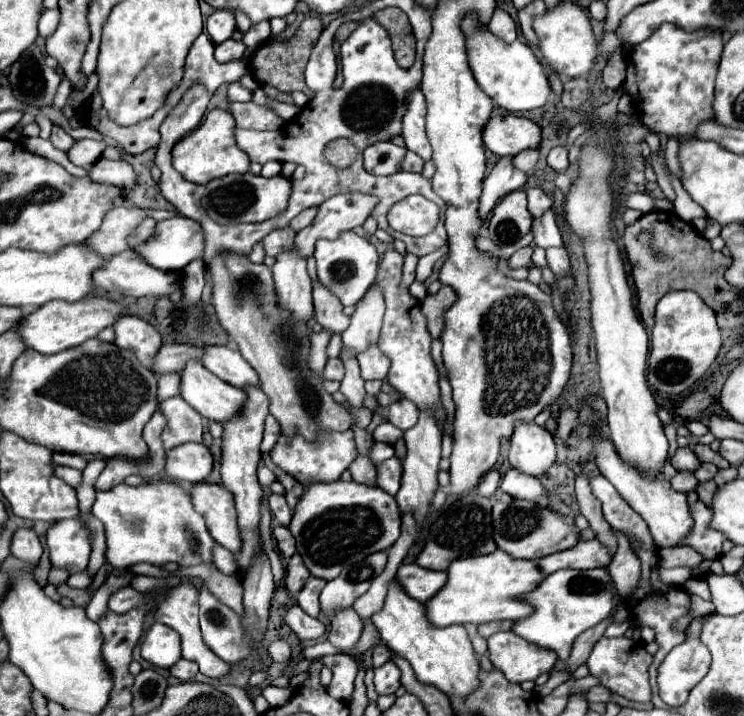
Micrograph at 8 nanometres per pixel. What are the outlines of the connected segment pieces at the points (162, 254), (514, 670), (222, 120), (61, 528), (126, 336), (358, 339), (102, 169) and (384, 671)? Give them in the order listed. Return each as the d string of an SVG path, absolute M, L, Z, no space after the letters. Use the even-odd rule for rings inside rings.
M177 215L159 221L153 237L133 251L139 251L145 263L159 271L181 271L187 263L203 257L203 231L199 223Z
M505 631L505 633L495 633L489 639L489 659L495 665L495 669L503 671L503 675L511 683L523 683L523 681L535 681L541 673L549 673L553 665L557 663L557 653L541 649L533 643L527 643L525 639L519 639L515 633Z
M223 109L209 111L205 121L173 147L173 167L191 183L205 185L229 173L247 173L249 165L249 155L235 143L235 119Z
M65 519L51 525L47 531L47 547L51 565L65 569L69 575L79 573L87 567L91 545L87 541L87 531L77 519Z
M125 315L113 325L113 329L115 345L133 351L139 363L151 369L151 359L155 359L155 351L159 351L161 347L161 335L155 331L155 327L151 327L147 321L139 317Z
M371 285L367 295L363 295L363 299L355 305L355 313L351 315L351 323L343 331L343 345L361 353L369 345L377 343L383 311L385 311L383 291L379 291L377 285Z
M99 159L89 177L97 183L107 183L115 187L137 187L137 173L127 161L109 161L109 159Z
M387 661L385 665L377 667L375 669L375 689L379 695L387 695L387 693L395 693L401 683L399 683L399 677L401 677L401 671L399 667L393 663L393 661Z

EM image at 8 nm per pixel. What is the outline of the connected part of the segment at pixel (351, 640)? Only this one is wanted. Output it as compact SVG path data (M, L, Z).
M347 607L343 611L335 611L335 615L331 617L331 631L329 631L329 641L343 649L345 653L349 653L363 629L363 621L359 619L359 615L355 613L355 609Z

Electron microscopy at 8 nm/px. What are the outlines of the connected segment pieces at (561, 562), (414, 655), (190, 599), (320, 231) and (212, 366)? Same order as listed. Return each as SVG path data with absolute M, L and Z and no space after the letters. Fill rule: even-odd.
M579 541L575 547L567 551L559 551L555 555L547 555L537 561L537 567L543 575L549 575L559 569L595 569L605 567L611 561L607 549L597 541Z
M391 581L385 605L379 613L371 617L373 625L377 627L381 641L399 657L409 661L415 671L415 677L425 683L437 687L447 697L451 695L471 695L479 685L479 659L471 647L467 631L463 625L449 625L449 627L433 627L427 623L425 605L405 595L395 581ZM403 649L403 655L401 655Z
M189 583L185 585L179 585L179 587L173 587L171 591L167 591L159 601L157 601L157 611L155 611L155 621L157 623L163 623L163 625L169 625L171 629L175 629L179 635L181 635L181 647L183 647L183 659L189 659L189 661L195 661L199 665L199 671L205 675L205 677L211 677L211 679L223 679L231 673L231 665L223 663L205 643L203 643L203 637L201 637L201 631L199 631L199 605L197 605L197 589Z
M359 191L341 193L327 199L313 221L313 225L301 229L295 237L295 247L303 257L309 257L315 249L317 239L335 239L347 229L359 227L369 215L371 209L379 203L375 195L363 195Z
M217 345L205 347L203 365L233 387L239 389L259 387L259 377L255 375L255 369L235 349L217 347Z

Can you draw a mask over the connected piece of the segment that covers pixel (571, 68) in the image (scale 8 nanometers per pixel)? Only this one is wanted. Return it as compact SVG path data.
M561 1L555 9L545 11L545 15L533 21L533 29L539 37L539 51L547 65L563 79L577 79L589 75L597 57L597 41L591 31L591 21L587 11L571 1Z

